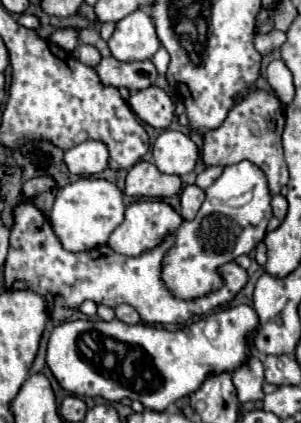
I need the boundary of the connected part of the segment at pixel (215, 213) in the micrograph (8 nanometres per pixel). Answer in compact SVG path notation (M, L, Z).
M242 160L226 166L218 180L206 188L206 200L192 222L182 222L176 232L176 246L168 252L168 290L178 298L198 298L222 284L216 268L232 262L240 254L250 254L266 234L268 220L272 218L268 180L264 172Z

